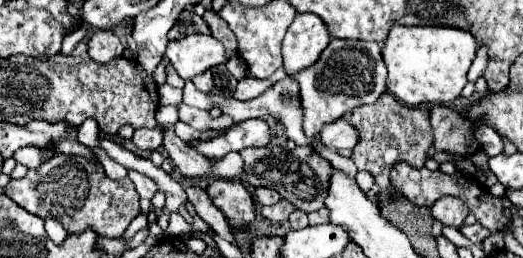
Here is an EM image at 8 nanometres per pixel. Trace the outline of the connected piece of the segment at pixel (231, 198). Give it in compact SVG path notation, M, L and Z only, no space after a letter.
M218 179L208 185L208 195L212 197L214 205L228 217L230 225L244 227L254 219L254 201L248 187L240 181L226 181Z

